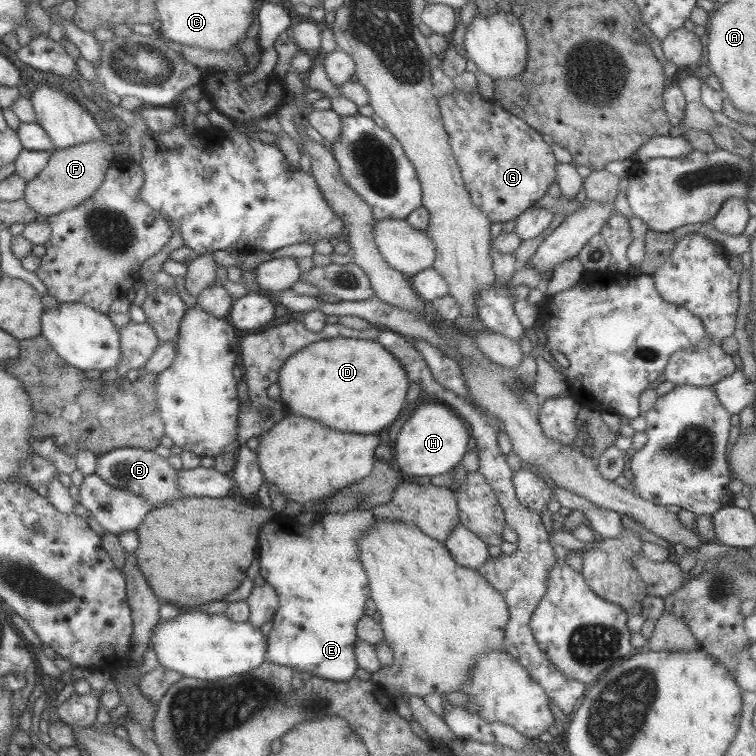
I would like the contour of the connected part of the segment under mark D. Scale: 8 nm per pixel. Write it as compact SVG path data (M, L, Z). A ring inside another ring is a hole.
M336 337L319 340L296 351L279 370L279 401L286 406L288 414L308 416L320 420L324 426L338 432L374 434L390 426L400 410L404 412L406 390L410 386L403 364L379 342L355 338Z

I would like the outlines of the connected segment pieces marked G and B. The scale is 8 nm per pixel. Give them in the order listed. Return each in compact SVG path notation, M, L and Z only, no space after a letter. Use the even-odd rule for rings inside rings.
M477 88L458 90L452 94L439 97L439 107L449 143L460 167L465 187L473 203L492 222L515 220L536 200L548 194L549 186L556 180L556 165L559 163L552 153L552 147L543 140L542 134L530 127L524 120L516 117L501 105L494 105Z
M120 447L98 456L95 474L110 486L140 495L148 499L152 505L162 506L181 498L178 472L167 459L155 453L154 450Z

